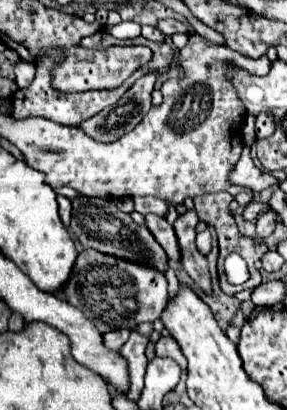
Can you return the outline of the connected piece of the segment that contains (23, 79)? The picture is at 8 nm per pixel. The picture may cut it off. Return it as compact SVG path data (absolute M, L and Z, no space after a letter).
M18 60L18 64L16 64L16 84L18 84L18 88L28 86L32 78L34 78L34 64L30 64L26 60Z

